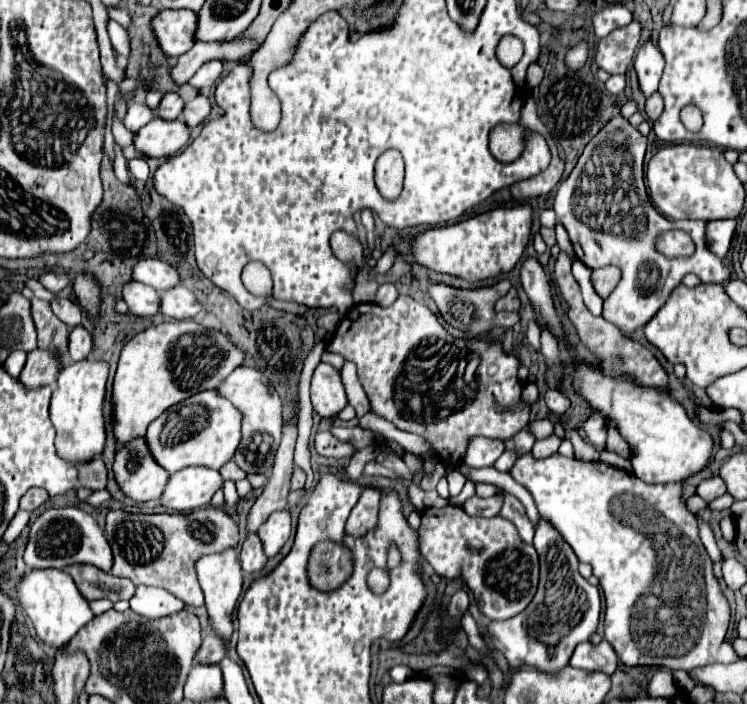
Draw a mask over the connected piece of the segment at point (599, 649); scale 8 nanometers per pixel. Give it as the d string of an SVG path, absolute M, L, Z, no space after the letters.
M603 640L597 646L593 646L589 642L583 642L575 648L569 664L575 666L575 668L603 670L605 674L613 674L619 666L619 658L617 658L613 646L607 640Z

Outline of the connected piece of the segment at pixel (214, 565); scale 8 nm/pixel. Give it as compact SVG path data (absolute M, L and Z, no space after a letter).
M231 548L231 550L219 552L219 554L201 556L195 564L195 570L197 570L201 590L205 594L205 606L209 610L211 626L221 638L229 640L229 636L233 632L231 612L233 612L233 608L241 596L241 590L243 590L243 570L241 570L241 562L239 562L239 550Z

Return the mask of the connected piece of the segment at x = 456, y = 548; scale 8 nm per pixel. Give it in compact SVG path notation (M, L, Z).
M453 504L427 508L421 516L419 540L421 554L433 570L447 580L461 576L489 620L513 618L533 600L539 582L539 558L535 548L519 538L517 528L507 518L471 518L461 506Z

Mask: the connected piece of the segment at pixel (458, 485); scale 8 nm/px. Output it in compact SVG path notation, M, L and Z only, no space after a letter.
M455 470L455 472L451 472L451 474L447 476L447 480L449 480L449 492L451 492L451 496L457 496L457 494L461 492L463 484L465 484L465 476Z

